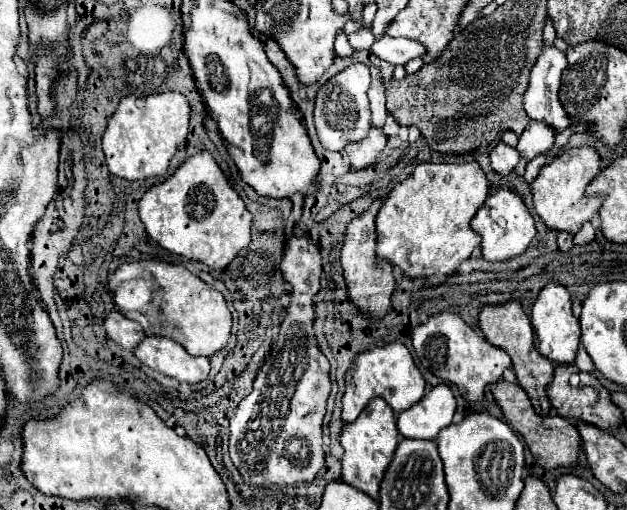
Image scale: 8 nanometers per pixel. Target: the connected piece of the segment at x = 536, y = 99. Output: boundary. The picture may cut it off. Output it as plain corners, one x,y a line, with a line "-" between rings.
545,45
543,55
537,59
537,65
529,79
529,87
525,91
527,115
531,119
545,121
557,131
563,131
571,123
569,115
565,115
565,109
559,101
559,83
565,65
565,55
553,45

